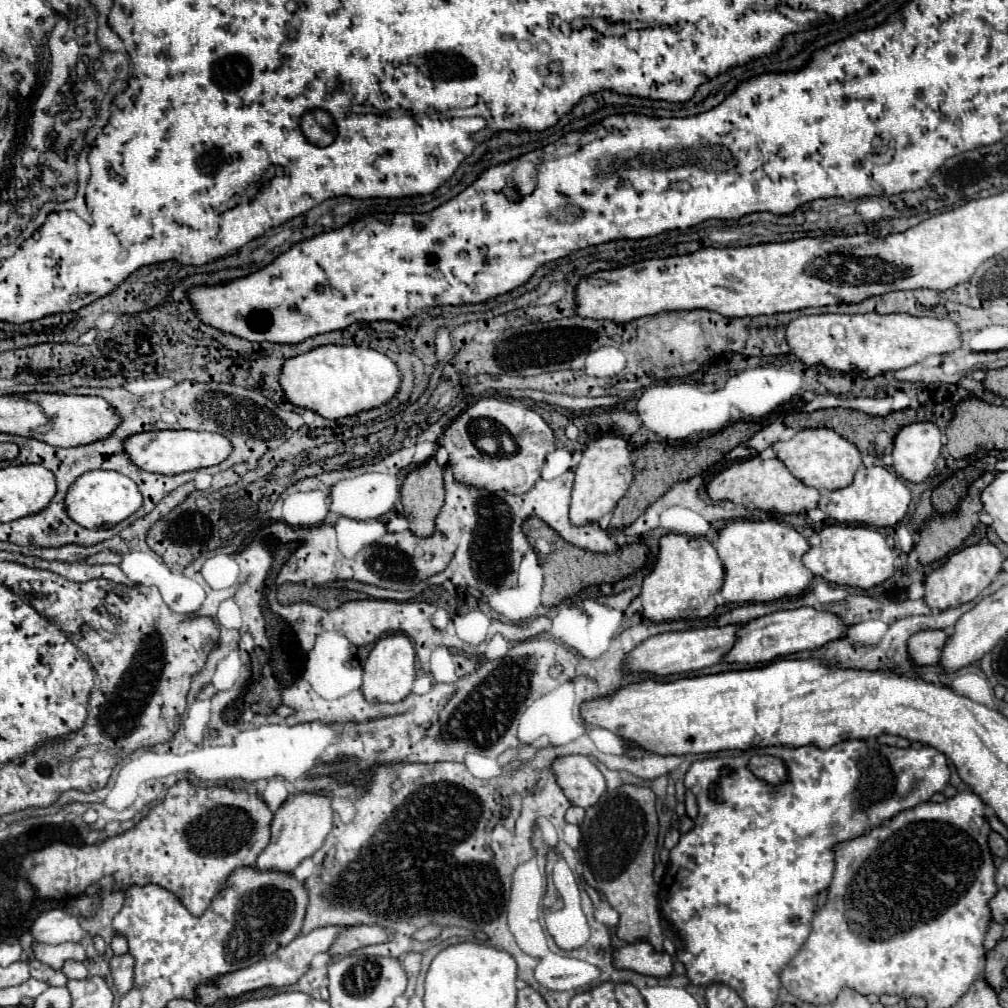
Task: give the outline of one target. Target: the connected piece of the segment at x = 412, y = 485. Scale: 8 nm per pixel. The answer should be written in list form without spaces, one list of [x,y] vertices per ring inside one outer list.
[[[429,459],[425,465],[407,475],[401,487],[401,503],[413,535],[433,535],[435,517],[443,507],[443,497],[443,469],[435,463],[435,459]]]

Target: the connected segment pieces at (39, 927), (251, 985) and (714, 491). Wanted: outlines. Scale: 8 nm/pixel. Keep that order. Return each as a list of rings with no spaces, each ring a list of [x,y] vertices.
[[[59,907],[41,913],[33,923],[31,935],[41,943],[79,943],[87,937],[87,931],[81,927],[75,915]]]
[[[325,927],[325,929],[315,929],[315,931],[307,933],[307,935],[299,935],[289,945],[277,949],[277,953],[267,955],[261,961],[257,961],[257,963],[253,963],[253,965],[249,965],[245,969],[225,973],[225,975],[217,975],[209,983],[199,985],[195,989],[195,999],[201,1005],[213,1005],[219,999],[233,999],[233,997],[239,997],[239,995],[243,995],[247,991],[255,991],[255,989],[261,989],[261,987],[287,987],[287,985],[293,985],[295,981],[299,981],[299,977],[303,977],[309,971],[311,959],[317,953],[325,953],[341,931],[343,931],[341,927]]]
[[[759,455],[733,463],[725,471],[721,471],[707,485],[707,493],[713,501],[727,499],[727,501],[743,505],[747,509],[779,511],[779,513],[787,513],[787,515],[805,515],[807,511],[817,507],[819,497],[821,497],[817,489],[807,487],[799,479],[795,479],[779,459],[763,459]]]

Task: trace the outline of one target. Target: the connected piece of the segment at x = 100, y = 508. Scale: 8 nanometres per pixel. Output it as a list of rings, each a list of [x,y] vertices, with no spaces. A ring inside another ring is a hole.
[[[89,471],[83,473],[71,487],[65,497],[67,503],[67,513],[85,529],[109,529],[115,527],[117,523],[125,521],[131,517],[135,511],[141,509],[143,505],[143,495],[139,493],[137,485],[117,473],[117,471]]]

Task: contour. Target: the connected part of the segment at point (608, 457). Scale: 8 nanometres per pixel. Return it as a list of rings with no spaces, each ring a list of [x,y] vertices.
[[[605,435],[601,439],[591,441],[583,451],[581,463],[575,467],[575,483],[569,507],[571,525],[579,527],[597,523],[603,515],[615,509],[615,505],[627,493],[631,481],[633,481],[633,465],[631,465],[631,451],[625,439],[619,435]]]

